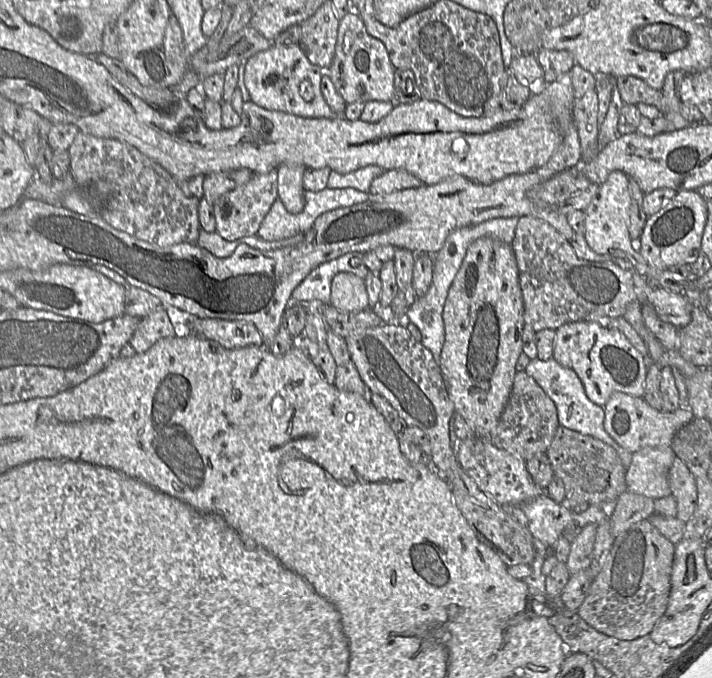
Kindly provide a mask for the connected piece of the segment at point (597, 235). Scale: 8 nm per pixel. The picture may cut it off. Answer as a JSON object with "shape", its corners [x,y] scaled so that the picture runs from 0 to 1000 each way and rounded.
{"shape":[[[860,252],[851,267],[841,273],[838,288],[830,295],[822,316],[820,350],[827,364],[837,373],[881,382],[900,407],[912,404],[909,385],[893,370],[883,347],[885,280],[883,263],[872,252]]]}

